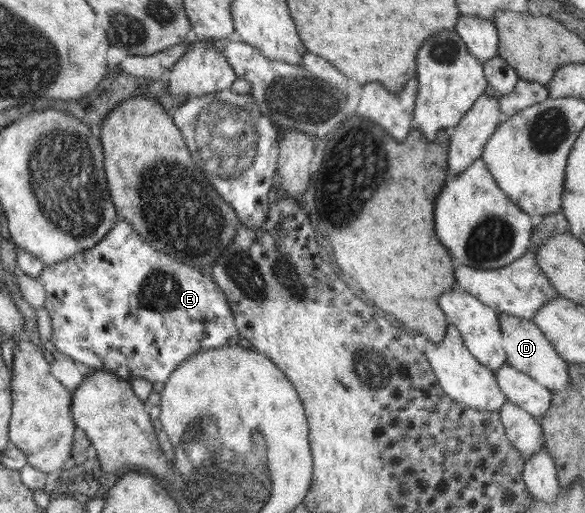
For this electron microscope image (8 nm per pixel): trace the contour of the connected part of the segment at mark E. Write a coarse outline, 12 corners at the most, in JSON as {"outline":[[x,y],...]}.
{"outline":[[123,219],[38,280],[56,350],[165,383],[224,291]]}

